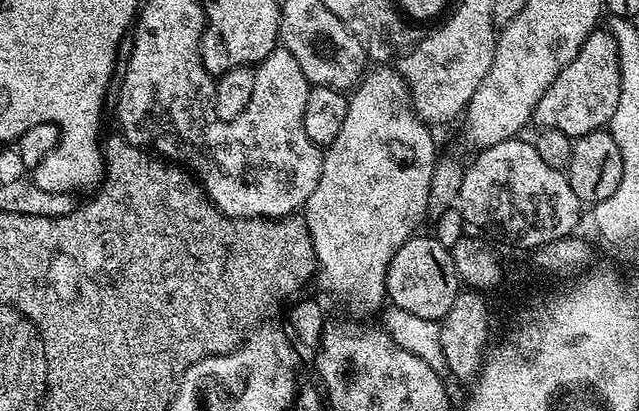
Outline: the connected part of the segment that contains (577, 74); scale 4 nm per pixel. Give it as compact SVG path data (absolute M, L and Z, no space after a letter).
M596 27L577 51L573 63L569 63L549 83L549 91L541 95L533 118L536 126L553 131L565 131L565 135L577 138L594 129L611 124L613 111L617 111L617 99L621 99L621 67L617 39L603 27Z

